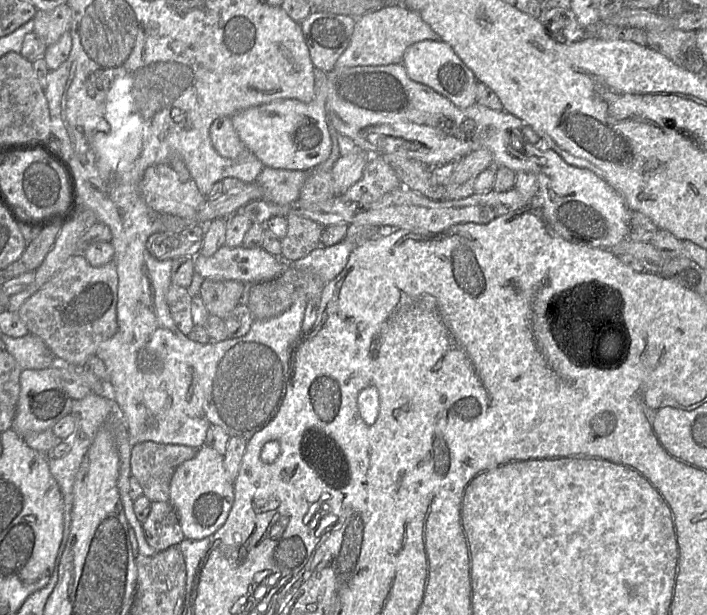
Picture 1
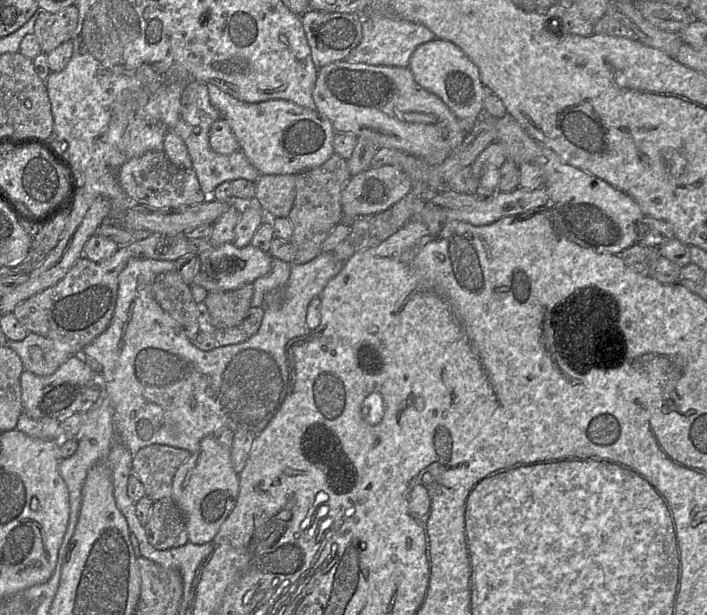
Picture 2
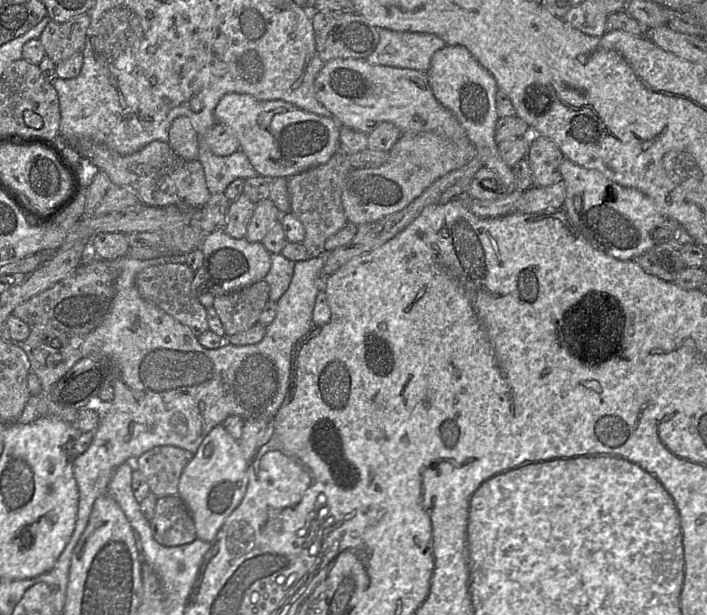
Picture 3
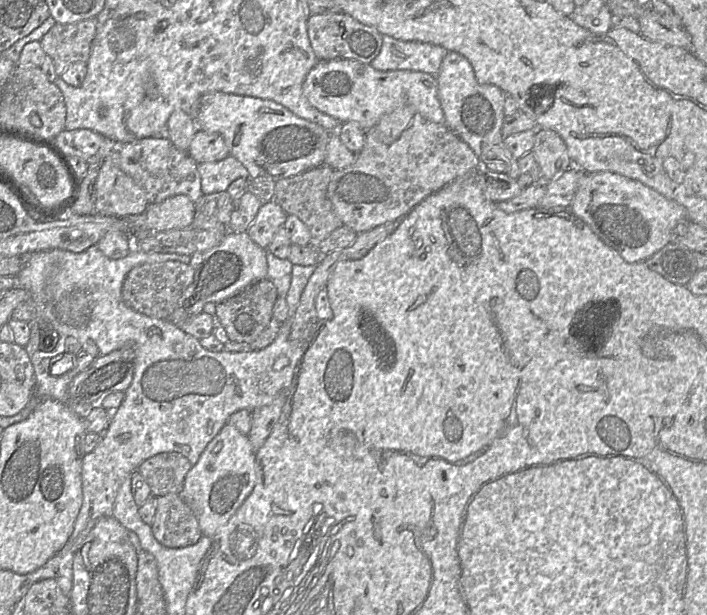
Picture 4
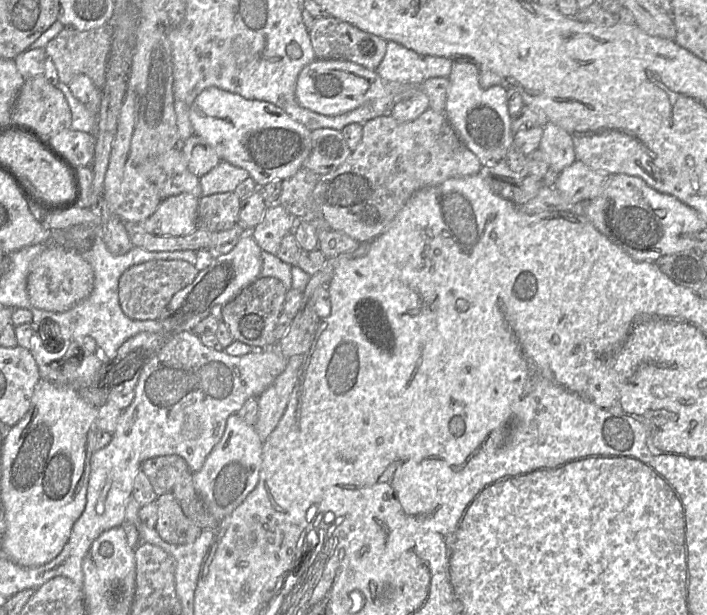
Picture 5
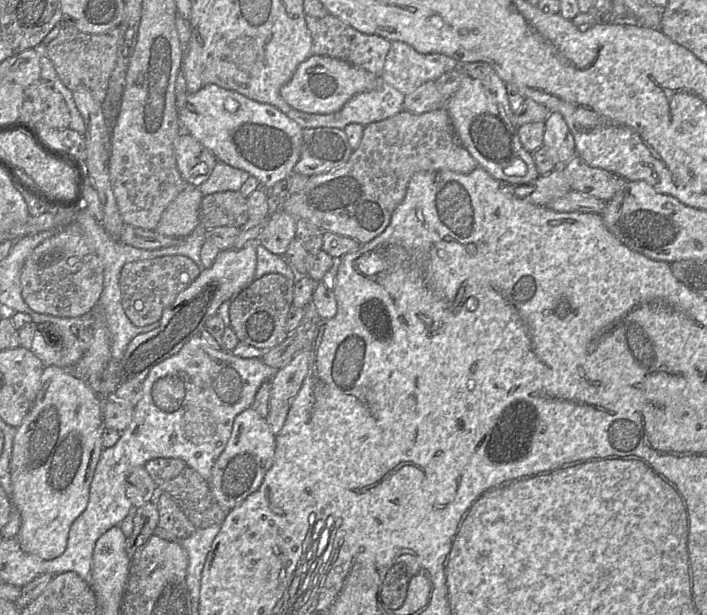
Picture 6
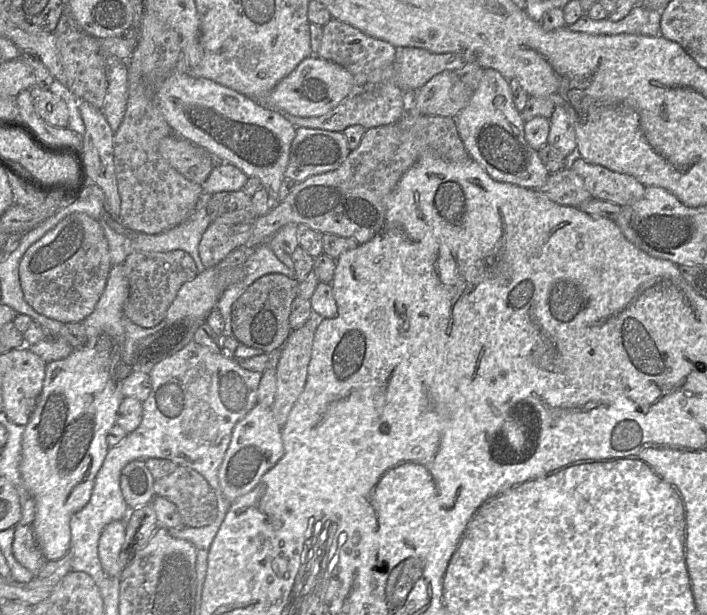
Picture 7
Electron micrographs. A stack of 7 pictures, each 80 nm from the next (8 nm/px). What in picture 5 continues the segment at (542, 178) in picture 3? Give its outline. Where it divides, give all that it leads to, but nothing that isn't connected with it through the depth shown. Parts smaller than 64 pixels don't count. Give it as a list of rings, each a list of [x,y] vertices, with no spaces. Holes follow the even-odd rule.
[[[546,122],[538,149],[550,167],[550,174],[558,174],[576,161],[570,135],[559,126]]]

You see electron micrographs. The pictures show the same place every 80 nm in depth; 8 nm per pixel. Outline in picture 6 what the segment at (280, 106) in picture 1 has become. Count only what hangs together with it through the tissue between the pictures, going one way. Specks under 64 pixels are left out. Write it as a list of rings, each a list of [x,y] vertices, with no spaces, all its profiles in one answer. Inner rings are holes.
[[[208,84],[195,93],[187,94],[185,105],[178,111],[178,119],[181,128],[210,150],[218,161],[248,172],[260,182],[260,188],[271,189],[277,182],[287,180],[294,173],[294,166],[301,153],[303,128],[274,106]]]

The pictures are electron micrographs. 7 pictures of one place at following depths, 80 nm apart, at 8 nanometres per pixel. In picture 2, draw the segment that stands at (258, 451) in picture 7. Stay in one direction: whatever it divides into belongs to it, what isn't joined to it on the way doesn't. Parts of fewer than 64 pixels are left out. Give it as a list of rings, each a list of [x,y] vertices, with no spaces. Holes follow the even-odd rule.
[[[212,434],[205,436],[199,449],[177,469],[172,481],[171,498],[184,514],[189,541],[195,544],[212,542],[234,508],[238,493],[239,478],[229,448],[220,445]]]

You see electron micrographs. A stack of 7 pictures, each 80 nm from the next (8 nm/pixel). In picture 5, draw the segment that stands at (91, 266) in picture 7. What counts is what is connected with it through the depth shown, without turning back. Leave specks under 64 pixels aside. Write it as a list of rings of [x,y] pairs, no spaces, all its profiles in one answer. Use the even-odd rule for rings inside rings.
[[[51,246],[33,261],[27,279],[27,293],[35,308],[61,313],[87,298],[93,285],[93,269],[81,253],[63,246]]]

